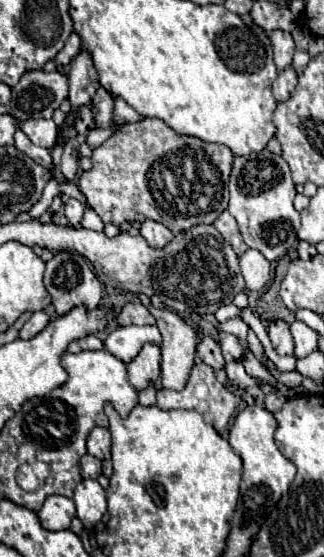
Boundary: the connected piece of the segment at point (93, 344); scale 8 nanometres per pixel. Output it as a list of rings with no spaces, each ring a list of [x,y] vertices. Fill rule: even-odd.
[[[89,334],[89,336],[81,338],[81,340],[75,340],[69,346],[69,352],[81,352],[81,350],[103,350],[103,342],[97,336]]]

